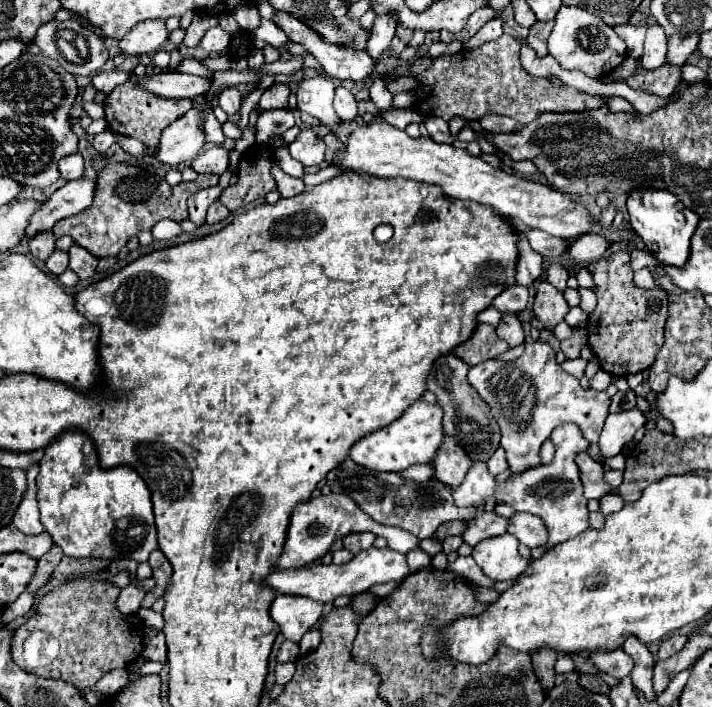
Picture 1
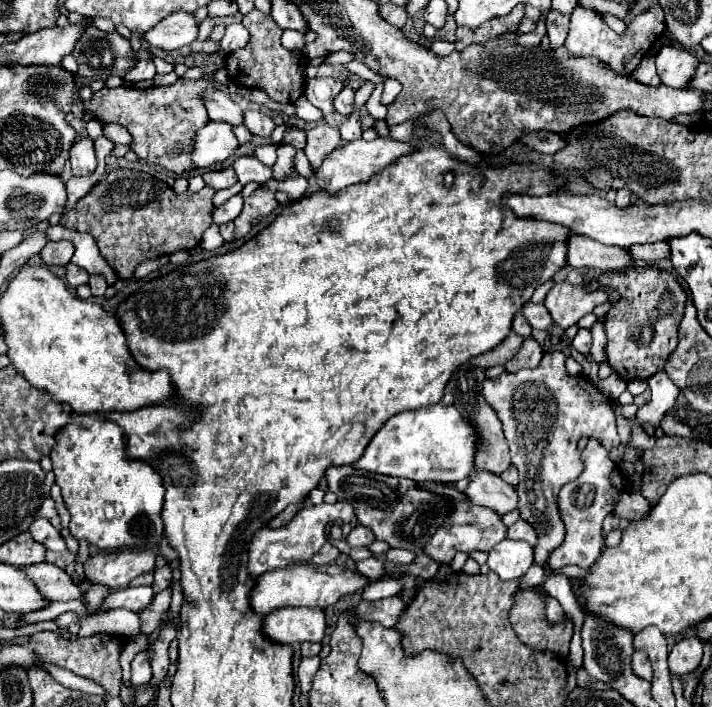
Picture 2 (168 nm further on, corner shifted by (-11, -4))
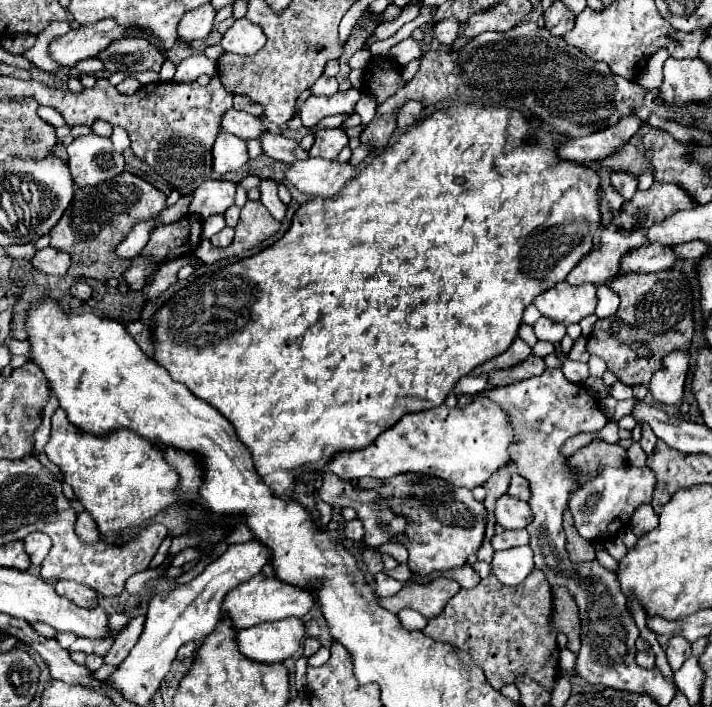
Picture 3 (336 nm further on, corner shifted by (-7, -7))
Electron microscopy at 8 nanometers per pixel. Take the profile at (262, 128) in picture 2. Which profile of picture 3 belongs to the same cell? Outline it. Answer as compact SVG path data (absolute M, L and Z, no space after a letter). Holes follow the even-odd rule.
M273 131L261 133L259 141L261 141L263 151L265 151L271 159L279 159L279 161L289 163L289 165L293 165L295 161L303 161L303 159L309 157L307 151L303 151L297 141L285 139L283 135L277 135L277 133L273 133Z

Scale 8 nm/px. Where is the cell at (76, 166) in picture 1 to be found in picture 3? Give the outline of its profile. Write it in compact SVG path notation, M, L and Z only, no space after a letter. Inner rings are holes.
M95 133L77 137L67 147L69 171L77 185L95 185L125 171L123 155L111 145L111 139L103 139Z

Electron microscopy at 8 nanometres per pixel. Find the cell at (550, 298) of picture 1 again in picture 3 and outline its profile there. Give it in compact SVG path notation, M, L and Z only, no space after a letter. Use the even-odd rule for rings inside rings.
M567 281L557 283L553 289L541 293L535 301L543 317L557 323L571 325L591 315L597 305L597 287L593 283L569 285Z

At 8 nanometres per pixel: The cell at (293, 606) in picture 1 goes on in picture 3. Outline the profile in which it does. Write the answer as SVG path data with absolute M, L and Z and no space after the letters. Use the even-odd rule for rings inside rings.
M287 617L275 623L259 623L237 635L239 649L245 657L261 663L275 663L293 657L305 639L307 627L301 619Z

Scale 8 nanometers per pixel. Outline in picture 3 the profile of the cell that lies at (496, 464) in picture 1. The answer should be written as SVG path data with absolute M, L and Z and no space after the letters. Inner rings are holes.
M513 475L511 479L511 485L509 485L509 491L507 491L511 497L517 497L521 501L527 501L529 499L529 487L527 487L527 481L521 477L521 475Z

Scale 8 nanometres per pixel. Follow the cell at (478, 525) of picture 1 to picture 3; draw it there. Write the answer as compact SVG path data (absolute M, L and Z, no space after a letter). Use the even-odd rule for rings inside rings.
M397 475L395 479L359 479L363 487L379 487L387 501L399 511L411 527L409 535L409 569L413 575L429 575L431 571L447 571L467 563L469 555L475 555L485 541L487 509L475 501L473 493L465 487L443 483L431 475Z

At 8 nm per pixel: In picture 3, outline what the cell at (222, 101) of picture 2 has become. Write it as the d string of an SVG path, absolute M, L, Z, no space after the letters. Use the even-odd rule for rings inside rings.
M229 109L221 117L221 129L241 139L259 139L259 135L265 131L265 125L255 115L249 115L237 109Z

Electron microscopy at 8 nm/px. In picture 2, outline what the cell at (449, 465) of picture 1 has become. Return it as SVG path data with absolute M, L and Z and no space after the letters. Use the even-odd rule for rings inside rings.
M471 472L471 484L465 490L473 504L487 506L495 510L499 516L505 516L507 512L517 510L519 496L513 486L503 482L499 476L489 472Z

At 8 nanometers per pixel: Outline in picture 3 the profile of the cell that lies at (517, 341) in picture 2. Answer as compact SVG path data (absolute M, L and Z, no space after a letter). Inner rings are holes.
M515 337L515 341L511 343L511 347L509 347L505 353L501 353L501 355L497 355L495 359L489 359L487 363L475 367L475 369L471 371L471 375L481 375L481 373L489 373L489 371L493 371L493 369L511 367L511 365L515 365L515 363L521 363L527 355L531 355L531 347L529 347L523 339Z

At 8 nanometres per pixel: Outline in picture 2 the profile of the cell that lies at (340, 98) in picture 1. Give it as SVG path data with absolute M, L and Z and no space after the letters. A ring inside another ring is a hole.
M345 86L345 88L339 92L339 96L335 96L335 100L333 100L335 110L337 110L339 114L343 114L343 116L349 116L349 114L353 112L353 96L355 96L355 92L353 92L349 86Z

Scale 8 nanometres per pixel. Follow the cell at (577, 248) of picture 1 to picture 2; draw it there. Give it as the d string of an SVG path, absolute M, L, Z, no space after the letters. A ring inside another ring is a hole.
M655 242L655 244L643 244L643 246L631 246L629 248L635 262L637 264L653 264L661 258L669 258L671 250L669 250L669 244L667 242Z

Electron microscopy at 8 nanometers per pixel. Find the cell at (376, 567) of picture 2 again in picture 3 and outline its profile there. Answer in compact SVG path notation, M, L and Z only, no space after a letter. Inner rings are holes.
M375 573L373 575L373 589L379 597L391 597L395 595L399 589L403 587L403 583L395 581L393 577L389 577L387 573Z

